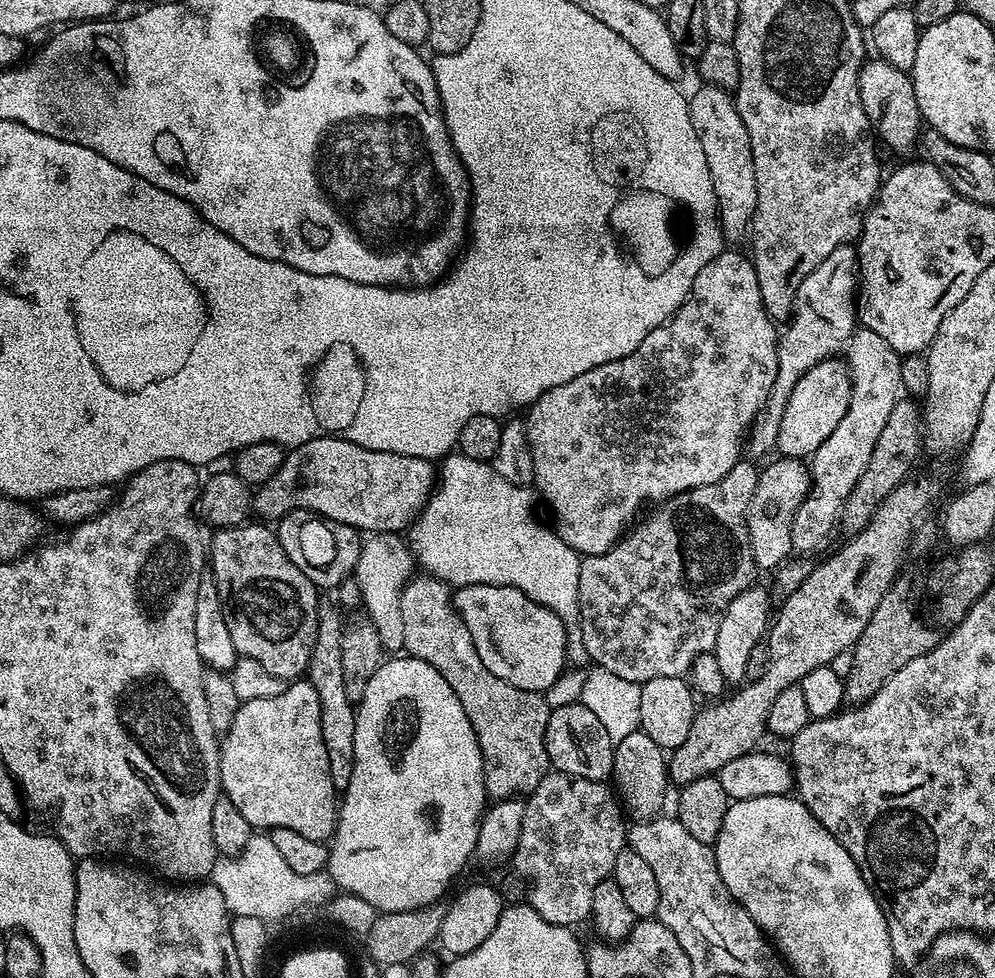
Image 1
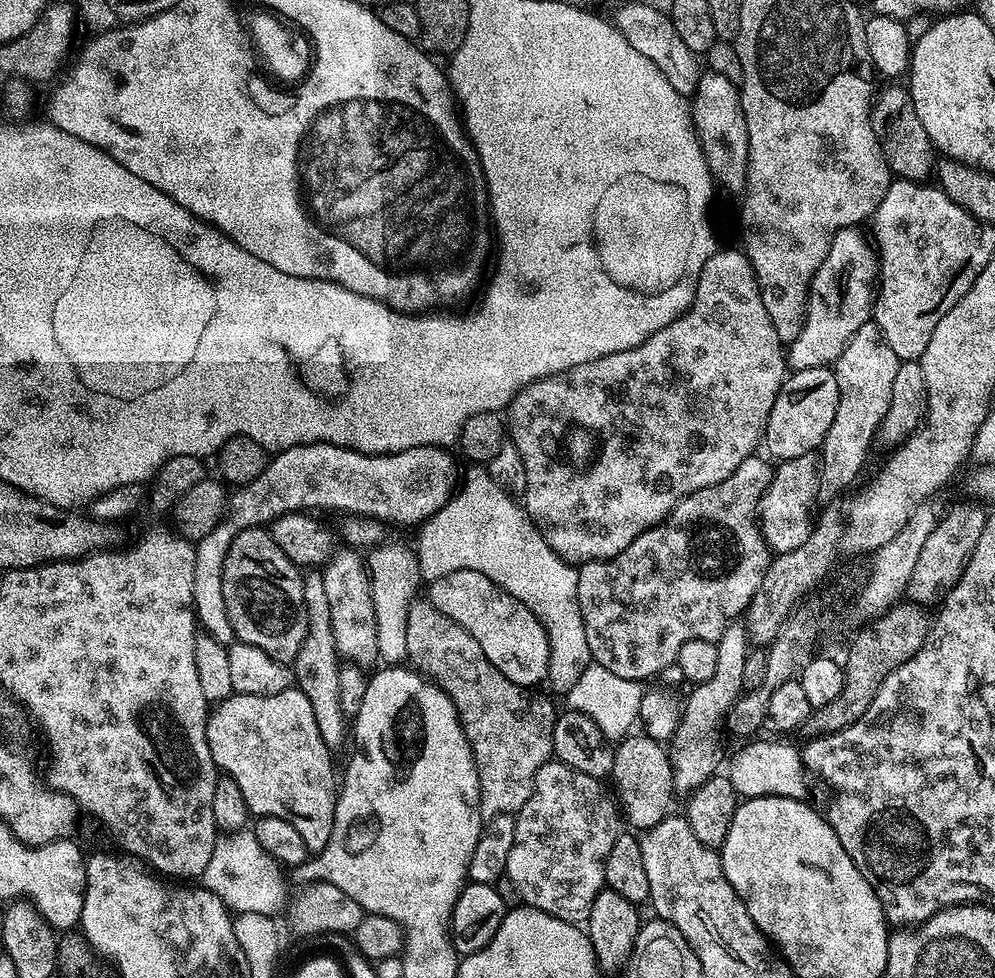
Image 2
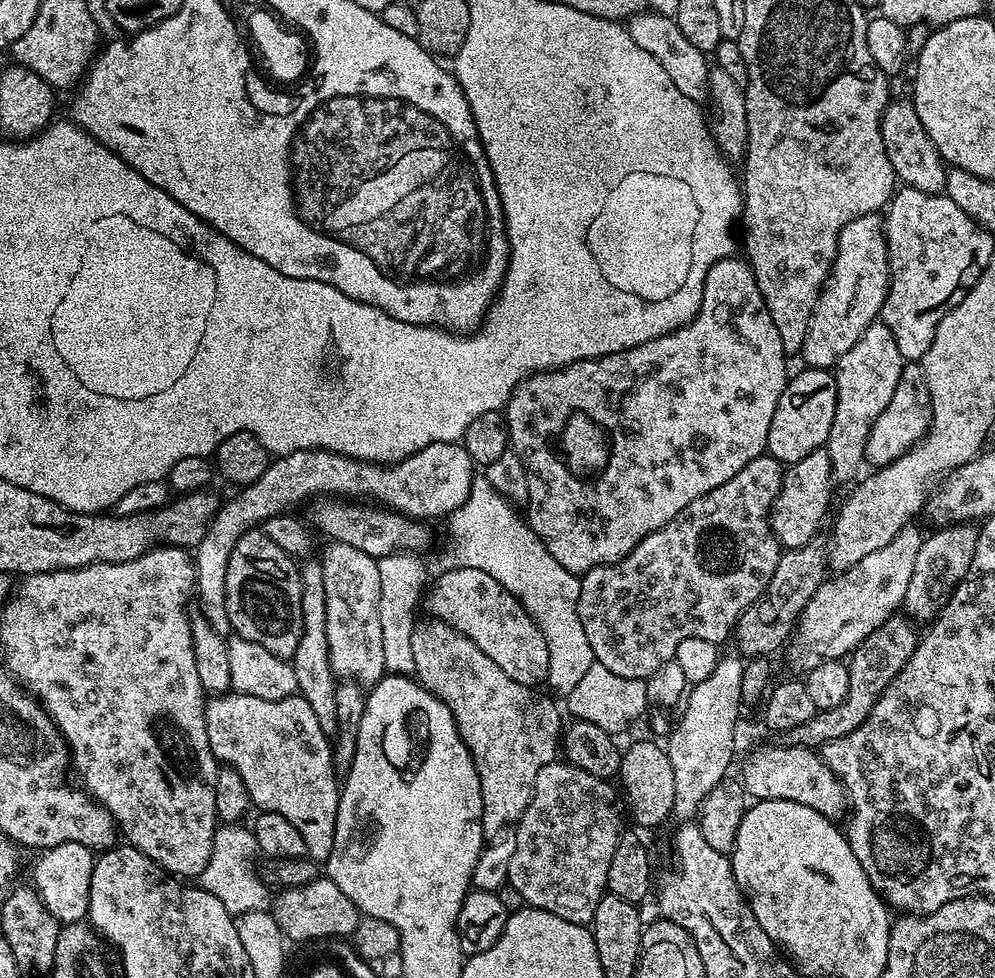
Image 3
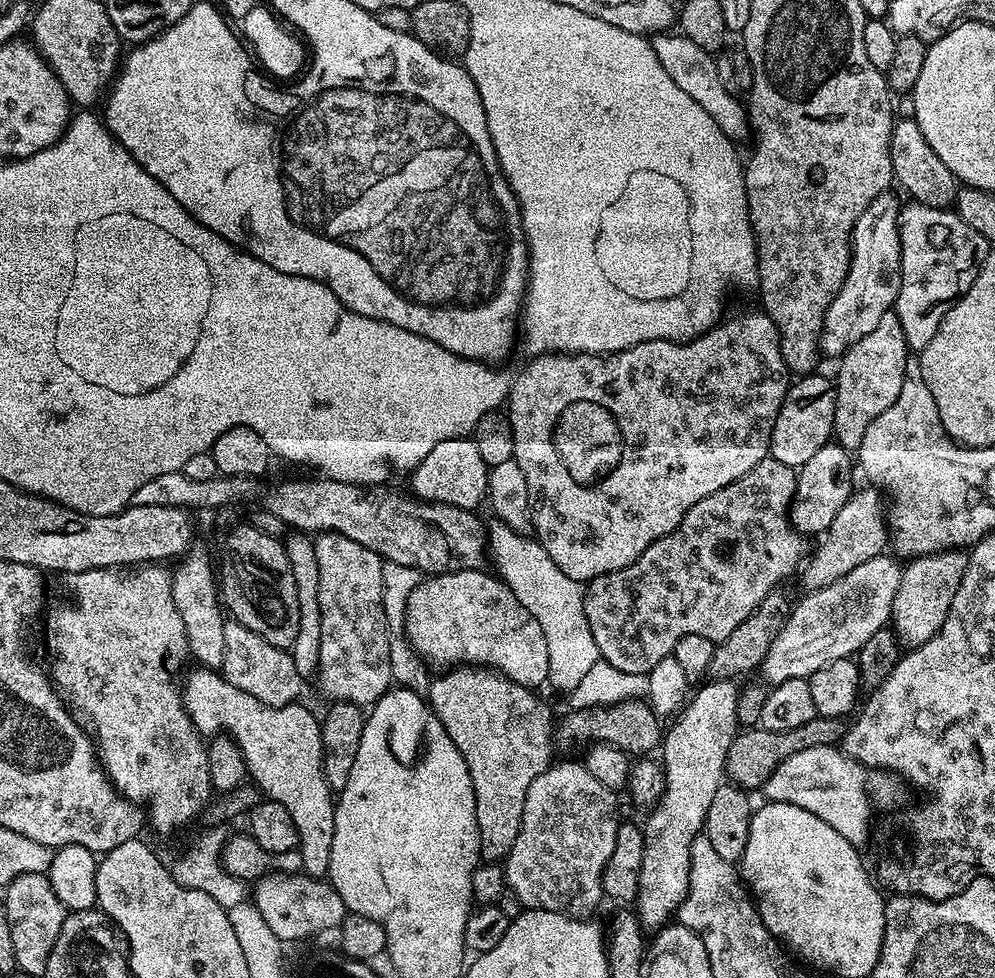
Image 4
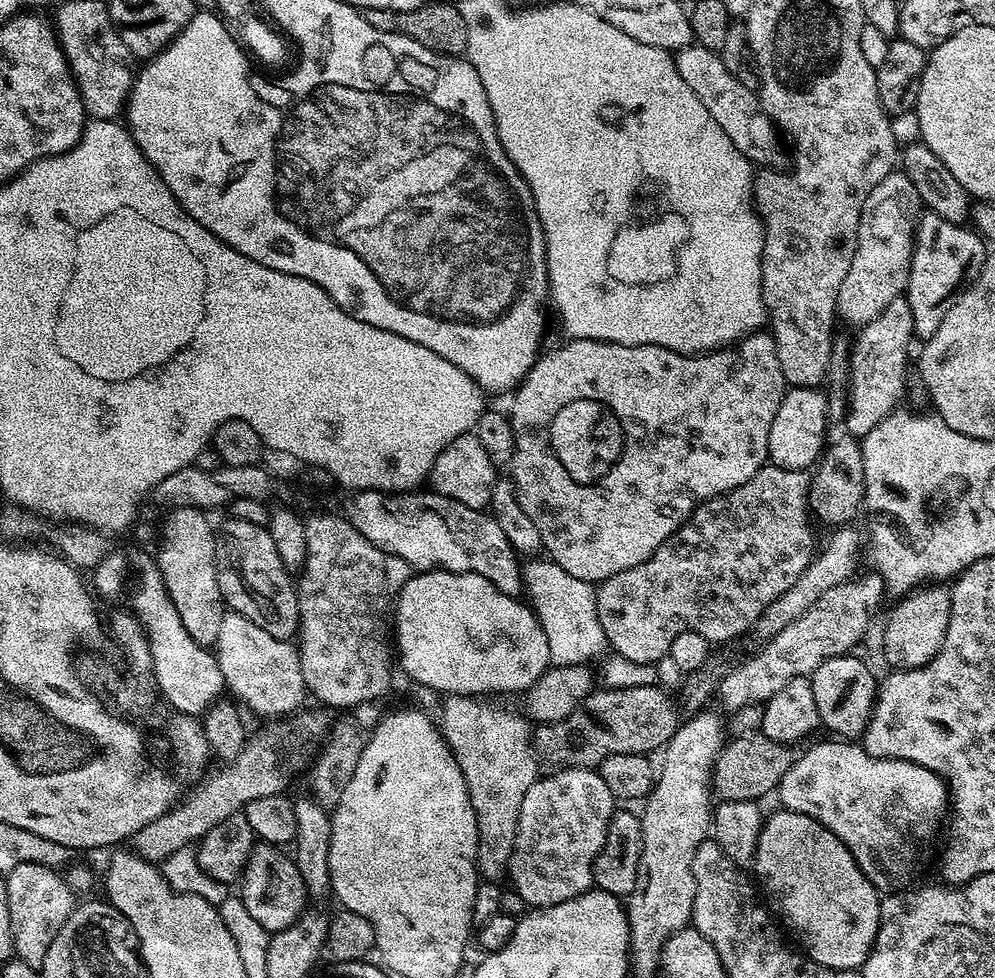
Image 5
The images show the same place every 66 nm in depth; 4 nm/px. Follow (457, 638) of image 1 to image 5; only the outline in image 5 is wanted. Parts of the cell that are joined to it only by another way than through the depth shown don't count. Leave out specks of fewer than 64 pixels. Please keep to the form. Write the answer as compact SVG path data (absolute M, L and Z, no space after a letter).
M448 694L443 699L444 723L438 727L462 770L478 826L476 871L485 881L500 882L508 876L510 858L514 854L514 838L518 834L518 814L522 810L522 798L529 786L538 779L538 757L532 748L534 728L523 711L516 709L515 712L512 708L491 704L491 699L488 698Z

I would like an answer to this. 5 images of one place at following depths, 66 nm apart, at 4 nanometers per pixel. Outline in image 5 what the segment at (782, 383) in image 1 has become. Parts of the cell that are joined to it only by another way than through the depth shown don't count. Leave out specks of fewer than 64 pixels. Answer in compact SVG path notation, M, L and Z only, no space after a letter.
M894 170L874 190L870 190L870 198L862 206L862 214L858 222L858 238L854 250L854 262L850 262L850 270L842 282L842 290L838 290L836 310L841 321L853 324L853 329L859 330L865 324L874 322L878 314L894 302L894 298L904 296L908 287L912 247L916 241L916 222L922 215L922 205L918 198L918 190L914 190L914 182L906 178L903 170Z

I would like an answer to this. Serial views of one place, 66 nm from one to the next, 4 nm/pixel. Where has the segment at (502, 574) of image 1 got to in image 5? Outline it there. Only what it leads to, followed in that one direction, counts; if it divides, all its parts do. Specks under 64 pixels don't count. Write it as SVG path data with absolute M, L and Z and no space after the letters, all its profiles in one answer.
M529 559L522 575L527 603L546 634L546 646L550 646L550 662L555 667L589 663L606 648L602 622L598 622L596 588L582 582L582 578L574 578L574 574L566 574L555 560L540 559Z

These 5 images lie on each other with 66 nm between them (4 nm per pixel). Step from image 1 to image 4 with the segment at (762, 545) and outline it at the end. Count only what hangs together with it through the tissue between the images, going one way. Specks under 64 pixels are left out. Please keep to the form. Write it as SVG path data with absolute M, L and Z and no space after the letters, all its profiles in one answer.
M830 442L822 446L810 457L797 471L796 489L790 509L792 527L805 538L816 538L823 534L834 522L838 510L846 506L846 502L852 497L854 485L852 485L852 468L854 472L854 460L850 457L849 449L843 448L840 444Z

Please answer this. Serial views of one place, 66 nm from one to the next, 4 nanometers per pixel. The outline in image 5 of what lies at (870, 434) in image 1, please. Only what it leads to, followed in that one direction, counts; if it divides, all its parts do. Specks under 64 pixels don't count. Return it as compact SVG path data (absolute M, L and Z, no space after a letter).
M904 296L894 298L874 322L865 324L855 333L848 362L848 424L847 435L862 438L882 422L901 403L904 378L908 368L904 359L908 356L908 343L914 340L914 320Z

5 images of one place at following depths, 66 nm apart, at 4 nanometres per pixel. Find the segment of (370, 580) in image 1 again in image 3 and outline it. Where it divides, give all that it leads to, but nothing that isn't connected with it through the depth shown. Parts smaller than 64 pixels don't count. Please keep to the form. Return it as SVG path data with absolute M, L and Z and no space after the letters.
M392 553L377 559L379 574L379 613L382 627L382 650L385 651L385 671L391 675L414 674L414 650L411 649L413 630L418 622L414 612L423 599L426 566L415 553Z

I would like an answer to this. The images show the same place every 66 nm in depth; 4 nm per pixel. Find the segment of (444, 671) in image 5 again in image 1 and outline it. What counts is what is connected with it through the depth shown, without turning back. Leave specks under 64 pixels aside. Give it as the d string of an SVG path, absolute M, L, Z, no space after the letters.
M477 582L464 588L456 588L454 603L457 612L470 630L476 649L486 662L490 674L498 674L502 682L518 686L518 690L530 690L544 694L556 679L566 671L568 661L568 630L556 612L534 602L522 590L510 586L498 586L494 582Z

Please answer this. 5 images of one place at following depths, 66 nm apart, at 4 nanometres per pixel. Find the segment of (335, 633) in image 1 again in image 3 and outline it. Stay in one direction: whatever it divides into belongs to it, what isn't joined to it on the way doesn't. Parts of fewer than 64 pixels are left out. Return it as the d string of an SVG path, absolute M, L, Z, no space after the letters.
M308 558L299 565L302 582L302 624L304 633L298 641L298 650L294 650L291 658L294 670L294 682L297 693L310 702L314 715L318 718L318 726L329 738L335 737L338 726L338 709L336 705L336 685L338 678L330 666L330 642L326 638L326 581L322 579L323 563L316 558Z

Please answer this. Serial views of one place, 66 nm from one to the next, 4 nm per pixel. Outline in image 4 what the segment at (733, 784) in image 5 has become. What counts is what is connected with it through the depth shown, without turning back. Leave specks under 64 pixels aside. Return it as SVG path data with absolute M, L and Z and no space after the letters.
M815 716L806 726L797 726L794 730L775 732L759 726L749 727L737 735L730 746L726 776L731 783L745 789L763 789L765 782L774 774L774 770L786 758L799 754L801 750L814 750L814 746L836 746L843 741L846 724L843 719L834 716Z

